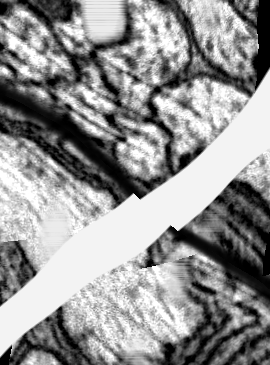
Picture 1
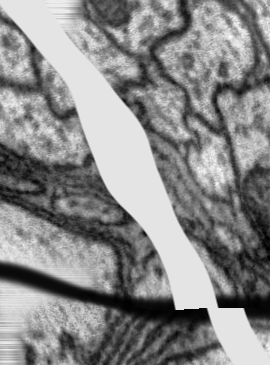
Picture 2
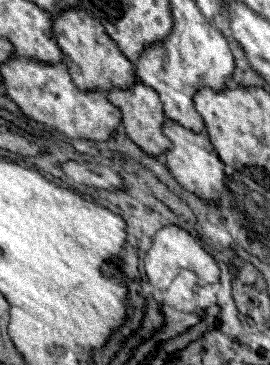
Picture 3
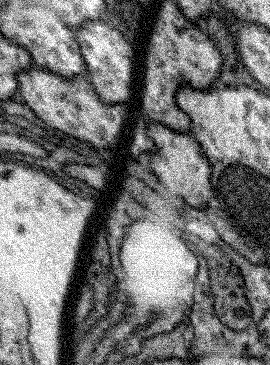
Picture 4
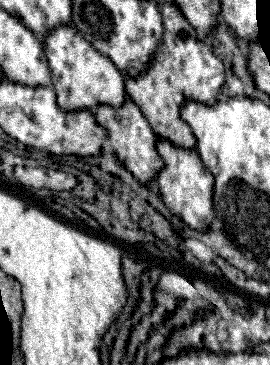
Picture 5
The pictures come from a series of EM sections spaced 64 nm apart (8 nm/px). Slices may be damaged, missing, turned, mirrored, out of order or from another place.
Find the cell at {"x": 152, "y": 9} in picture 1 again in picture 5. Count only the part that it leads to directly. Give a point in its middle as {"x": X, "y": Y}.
{"x": 184, "y": 69}

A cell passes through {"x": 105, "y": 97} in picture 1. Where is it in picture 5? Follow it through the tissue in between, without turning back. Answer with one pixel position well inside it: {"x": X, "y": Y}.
{"x": 135, "y": 145}

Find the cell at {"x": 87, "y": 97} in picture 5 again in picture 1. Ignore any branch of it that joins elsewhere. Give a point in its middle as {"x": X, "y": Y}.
{"x": 27, "y": 44}

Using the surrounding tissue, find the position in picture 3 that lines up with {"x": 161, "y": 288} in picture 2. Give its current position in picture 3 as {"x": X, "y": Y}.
{"x": 177, "y": 250}

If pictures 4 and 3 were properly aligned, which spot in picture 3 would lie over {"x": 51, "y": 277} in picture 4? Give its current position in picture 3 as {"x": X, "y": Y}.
{"x": 30, "y": 270}

